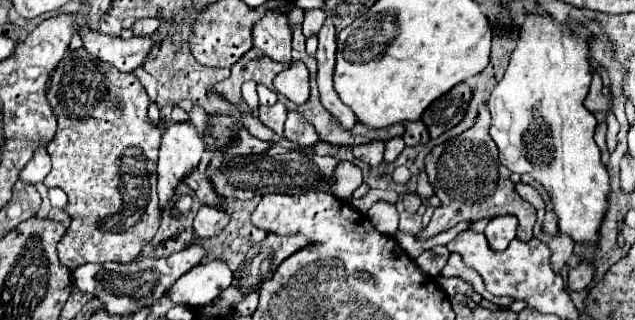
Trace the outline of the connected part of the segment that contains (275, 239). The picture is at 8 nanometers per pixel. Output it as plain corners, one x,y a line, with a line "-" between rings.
268,233
264,241
254,243
252,249
246,253
244,263
240,263
240,267
234,271
232,285
236,289
240,289
244,295
258,291
260,285
272,277
276,267
286,257
290,257
292,253
296,253
300,249
298,239
302,239
302,247
306,247
310,243
308,237
304,237
304,235

